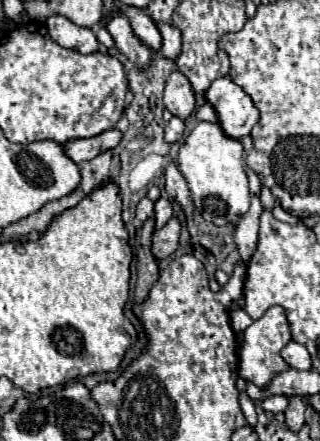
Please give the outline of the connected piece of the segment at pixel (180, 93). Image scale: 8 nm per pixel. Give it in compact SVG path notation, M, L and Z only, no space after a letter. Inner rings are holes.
M173 71L167 87L165 87L165 97L163 97L165 109L169 109L173 115L187 119L193 109L195 109L195 95L191 89L189 79L181 71Z

